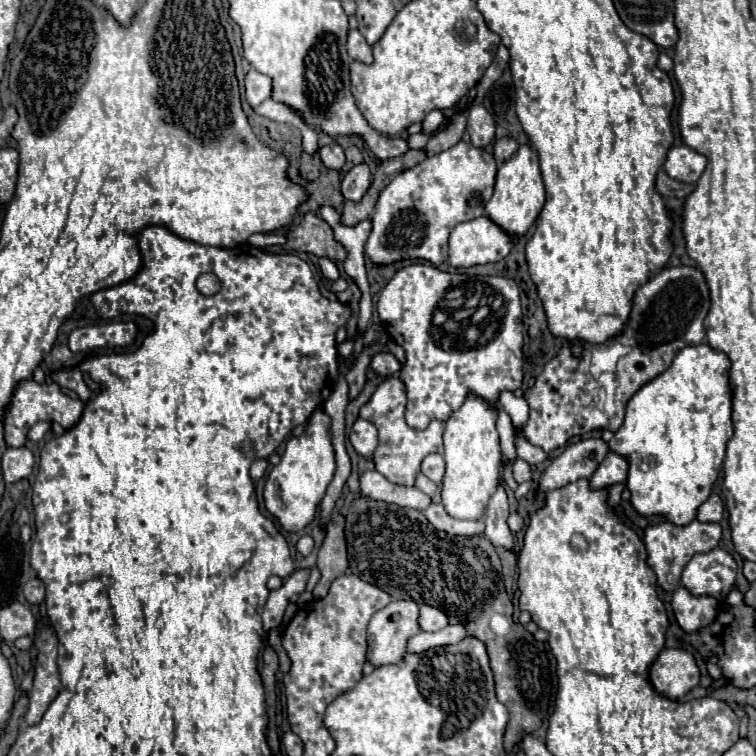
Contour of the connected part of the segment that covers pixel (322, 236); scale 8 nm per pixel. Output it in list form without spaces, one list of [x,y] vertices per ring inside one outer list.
[[[304,214],[302,222],[286,234],[284,250],[308,252],[314,256],[324,256],[334,262],[342,262],[346,258],[346,250],[334,240],[332,228],[316,214]]]

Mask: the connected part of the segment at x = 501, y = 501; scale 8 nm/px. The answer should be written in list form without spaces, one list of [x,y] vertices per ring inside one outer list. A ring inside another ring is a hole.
[[[498,486],[496,494],[488,502],[484,516],[484,538],[488,538],[494,546],[514,552],[514,534],[508,528],[508,498],[502,486]]]

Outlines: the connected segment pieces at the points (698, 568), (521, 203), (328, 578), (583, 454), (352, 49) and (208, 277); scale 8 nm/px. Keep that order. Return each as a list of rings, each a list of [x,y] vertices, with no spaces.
[[[712,548],[710,552],[692,556],[682,572],[682,586],[696,596],[708,594],[724,600],[736,582],[736,572],[734,558],[722,548]]]
[[[524,144],[518,148],[518,152],[510,160],[506,160],[498,168],[494,196],[486,204],[486,216],[512,238],[520,238],[536,222],[536,218],[544,206],[544,200],[546,200],[546,196],[544,196],[544,184],[542,184],[542,176],[540,176],[540,168],[538,168],[538,154],[532,146]]]
[[[334,516],[332,522],[328,524],[324,544],[318,552],[318,562],[316,562],[322,578],[314,588],[314,598],[324,598],[328,594],[330,582],[338,576],[342,576],[348,568],[348,556],[346,556],[346,540],[344,540],[344,518]]]
[[[588,438],[568,446],[544,470],[542,478],[536,484],[536,494],[546,496],[554,488],[562,488],[580,478],[590,478],[606,454],[608,444],[602,438]]]
[[[358,30],[348,32],[348,54],[352,60],[372,64],[372,48]]]
[[[204,273],[196,281],[196,287],[204,296],[212,296],[219,292],[221,283],[213,273]]]

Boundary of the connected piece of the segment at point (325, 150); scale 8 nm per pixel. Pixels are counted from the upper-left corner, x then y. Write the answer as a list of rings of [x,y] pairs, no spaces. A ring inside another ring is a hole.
[[[326,144],[320,148],[320,160],[328,170],[340,170],[346,162],[344,150],[338,144]]]

